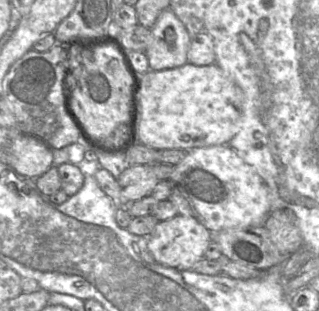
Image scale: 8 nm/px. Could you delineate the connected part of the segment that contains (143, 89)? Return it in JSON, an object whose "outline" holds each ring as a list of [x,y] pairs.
{"outline":[[[186,63],[180,67],[160,71],[148,70],[140,74],[134,95],[131,136],[138,143],[154,148],[184,149],[229,144],[242,127],[243,92],[217,64],[196,66]]]}

